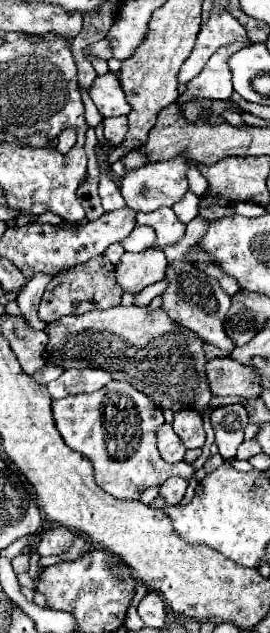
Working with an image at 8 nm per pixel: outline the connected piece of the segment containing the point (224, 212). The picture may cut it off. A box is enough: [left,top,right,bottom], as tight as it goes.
[200,207,234,223]

